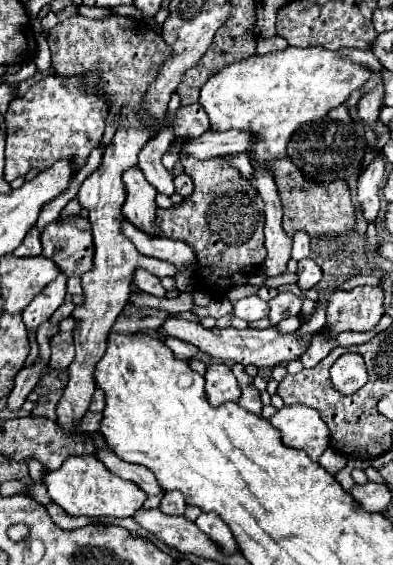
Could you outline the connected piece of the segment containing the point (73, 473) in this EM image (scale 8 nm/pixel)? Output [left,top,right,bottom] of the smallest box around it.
[45,455,147,517]

